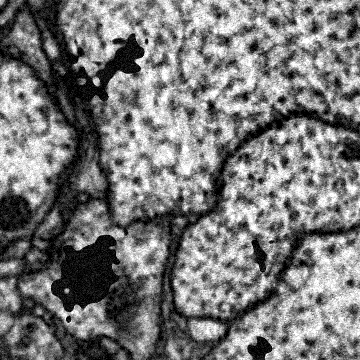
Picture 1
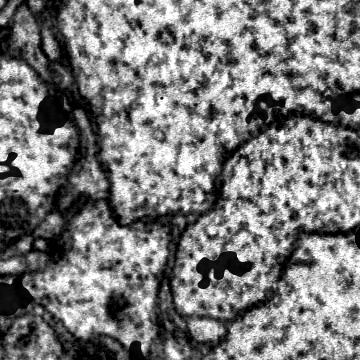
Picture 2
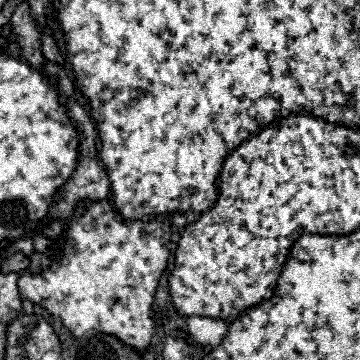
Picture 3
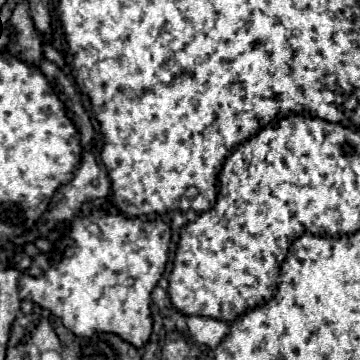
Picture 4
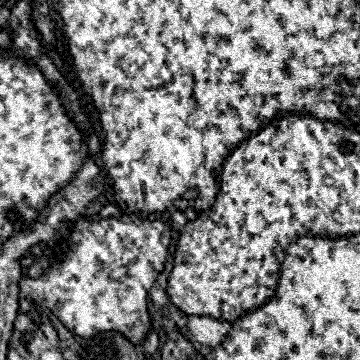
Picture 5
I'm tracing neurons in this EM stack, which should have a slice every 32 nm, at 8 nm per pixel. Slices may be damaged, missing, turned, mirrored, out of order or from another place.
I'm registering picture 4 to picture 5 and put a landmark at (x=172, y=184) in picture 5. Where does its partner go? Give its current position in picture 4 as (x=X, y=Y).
(x=172, y=184)

